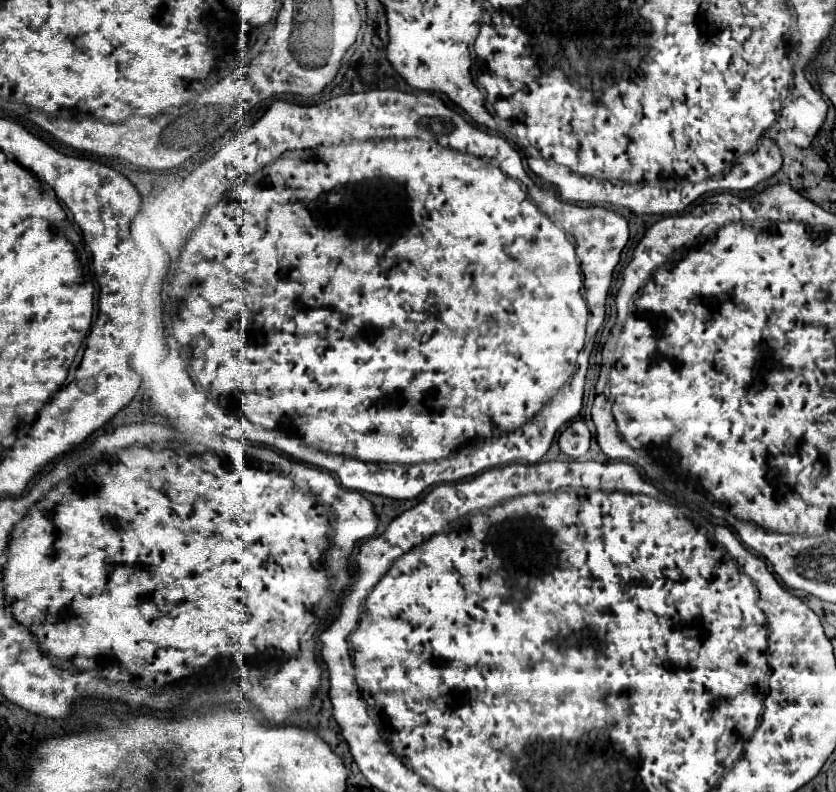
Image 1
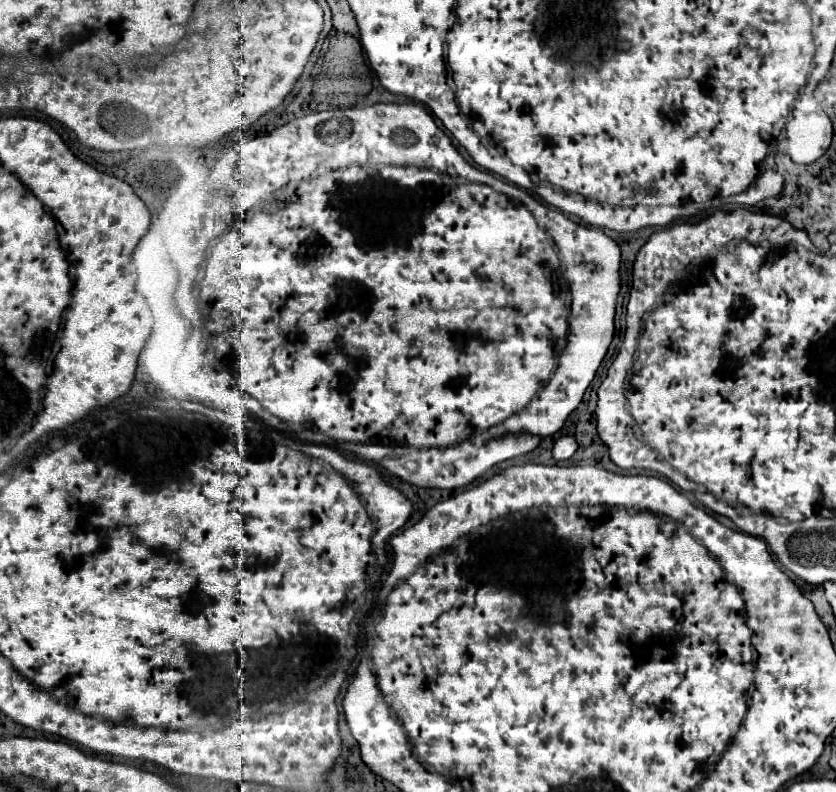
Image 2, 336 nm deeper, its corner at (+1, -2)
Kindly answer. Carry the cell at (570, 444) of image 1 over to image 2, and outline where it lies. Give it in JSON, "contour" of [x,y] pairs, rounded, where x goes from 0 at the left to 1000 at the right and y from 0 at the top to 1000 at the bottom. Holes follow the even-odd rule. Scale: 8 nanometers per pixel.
{"contour":[[[673,549],[664,554],[661,563],[661,578],[664,581],[678,581],[690,569],[690,556],[685,549]]]}

